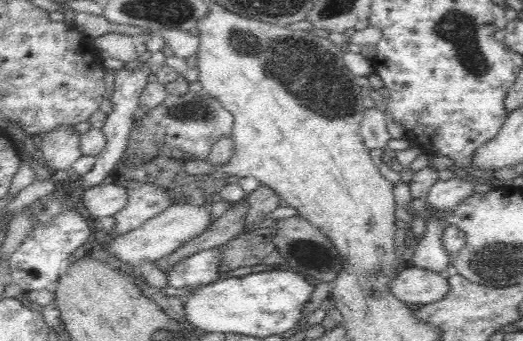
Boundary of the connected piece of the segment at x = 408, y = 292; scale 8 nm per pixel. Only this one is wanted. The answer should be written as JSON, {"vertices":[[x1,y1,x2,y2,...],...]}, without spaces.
{"vertices":[[408,266,390,282,390,291,405,303,432,304,442,300,450,290,450,283,443,274]]}

